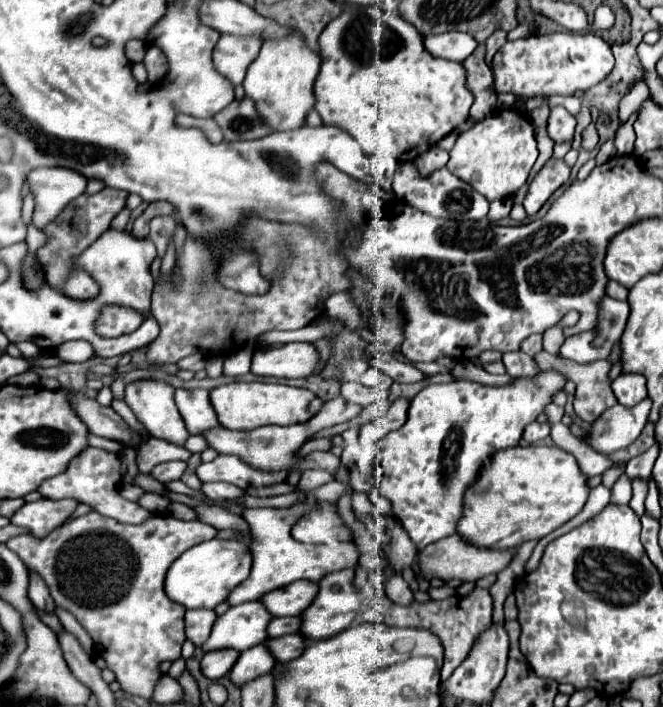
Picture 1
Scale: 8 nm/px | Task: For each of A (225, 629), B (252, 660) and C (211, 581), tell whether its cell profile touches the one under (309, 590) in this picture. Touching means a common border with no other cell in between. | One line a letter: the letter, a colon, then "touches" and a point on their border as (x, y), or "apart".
A: touches (266, 608)
B: apart
C: apart

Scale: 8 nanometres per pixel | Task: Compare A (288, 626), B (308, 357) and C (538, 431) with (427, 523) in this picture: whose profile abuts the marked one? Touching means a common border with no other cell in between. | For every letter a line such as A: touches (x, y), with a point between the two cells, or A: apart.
A: apart
B: apart
C: touches (526, 427)

